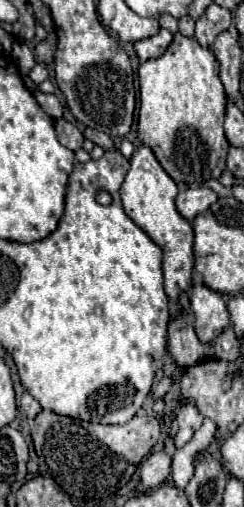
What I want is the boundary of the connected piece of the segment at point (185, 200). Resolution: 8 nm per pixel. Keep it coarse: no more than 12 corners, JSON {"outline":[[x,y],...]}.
{"outline":[[209,187],[181,189],[177,211],[187,221],[217,201]]}

